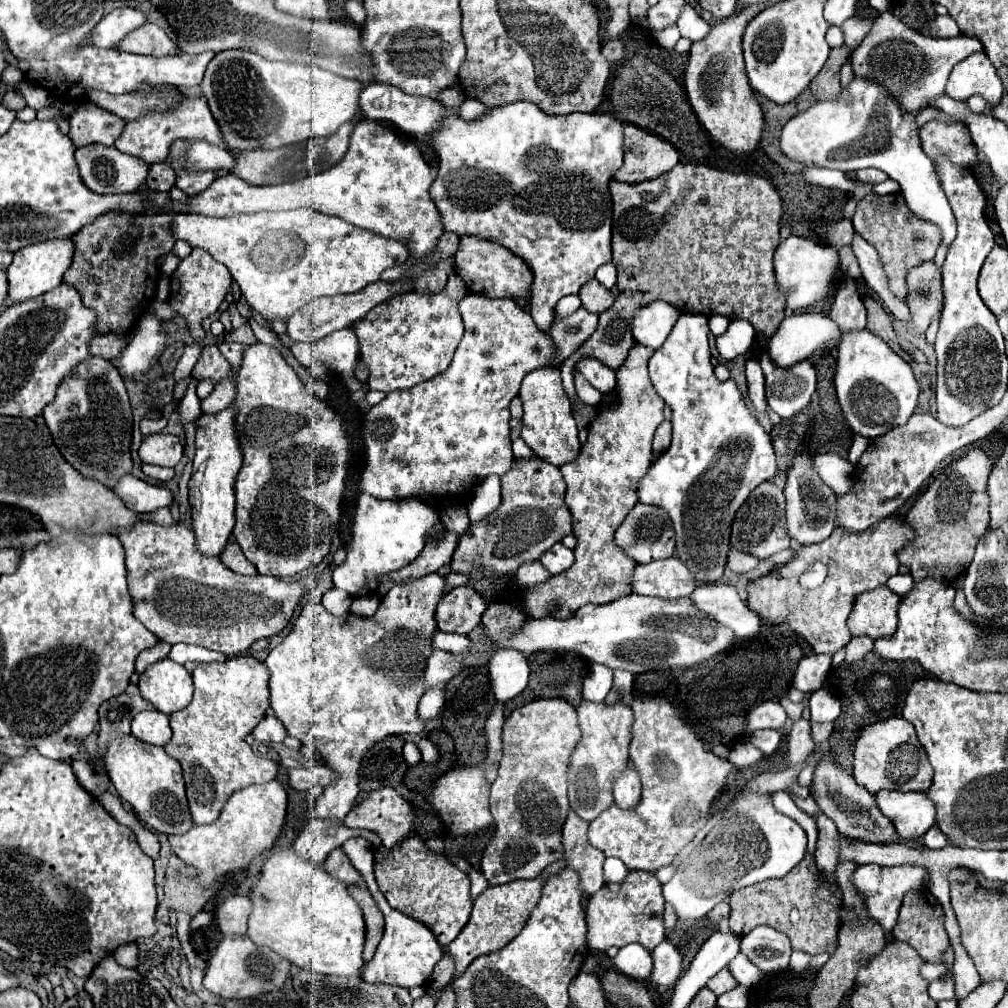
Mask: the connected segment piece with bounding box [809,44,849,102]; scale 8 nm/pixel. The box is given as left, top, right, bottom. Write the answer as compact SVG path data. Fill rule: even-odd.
M845 44L839 46L839 48L833 48L829 52L829 58L827 58L825 66L821 68L821 72L811 80L809 88L819 102L821 100L831 100L831 98L837 96L837 92L841 92L839 70L847 62L847 58L849 58L849 48Z

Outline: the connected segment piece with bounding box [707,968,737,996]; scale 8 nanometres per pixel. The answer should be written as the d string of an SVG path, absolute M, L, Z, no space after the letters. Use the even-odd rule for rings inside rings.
M723 968L721 972L717 972L711 980L709 980L709 984L707 984L717 996L721 994L721 992L727 992L727 990L733 990L735 986L737 986L737 982L735 982L735 978L731 976L731 972L729 972L729 968Z

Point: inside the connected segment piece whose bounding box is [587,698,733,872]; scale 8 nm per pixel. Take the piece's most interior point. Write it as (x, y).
(680, 777)

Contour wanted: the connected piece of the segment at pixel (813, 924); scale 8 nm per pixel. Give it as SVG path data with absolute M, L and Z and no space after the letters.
M807 852L801 864L797 864L797 868L793 868L793 872L789 872L787 876L777 878L777 880L767 880L767 882L763 880L753 886L735 890L729 896L731 932L735 932L737 936L743 936L755 926L767 924L787 934L793 950L801 950L811 956L827 952L827 948L833 942L837 942L837 932L841 926L843 896L841 896L841 888L831 890L829 882L821 874L815 874L811 870L811 864L813 864L813 858Z

